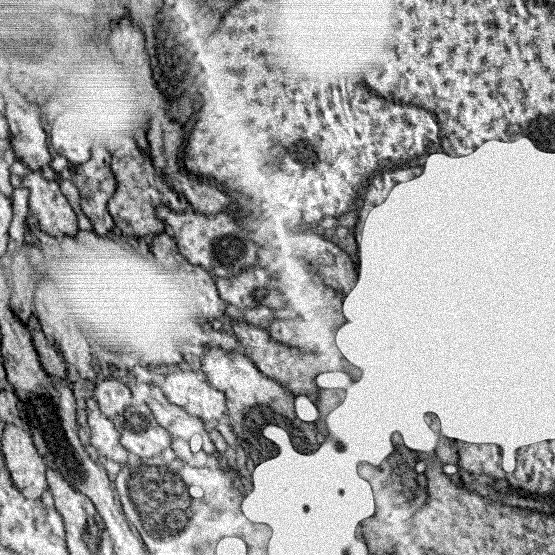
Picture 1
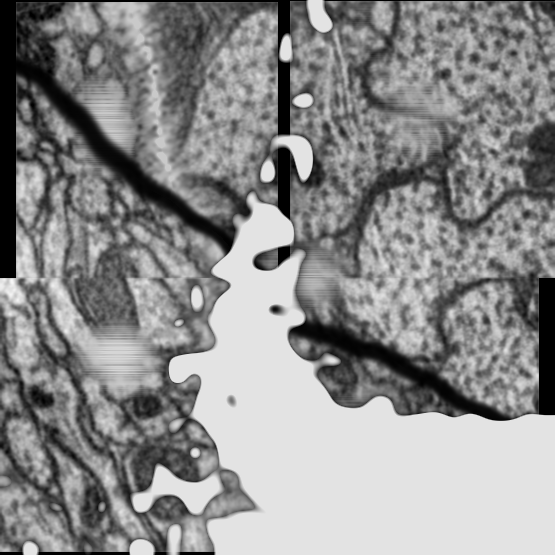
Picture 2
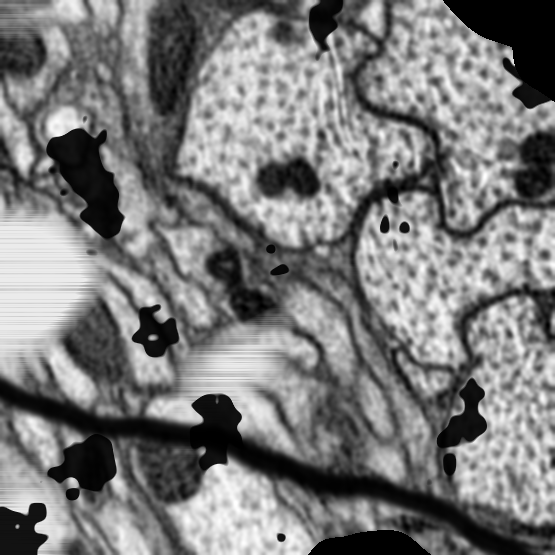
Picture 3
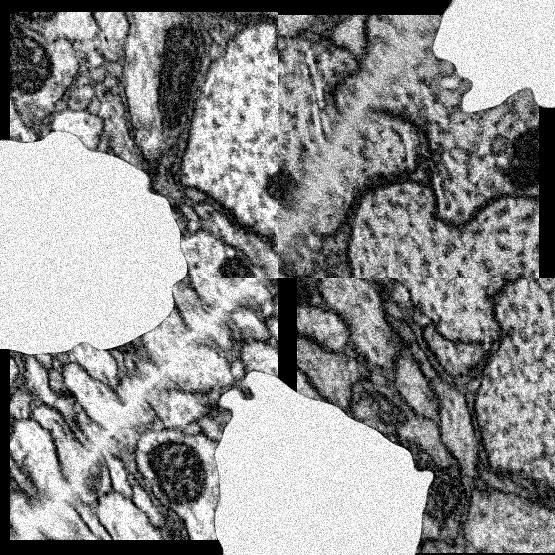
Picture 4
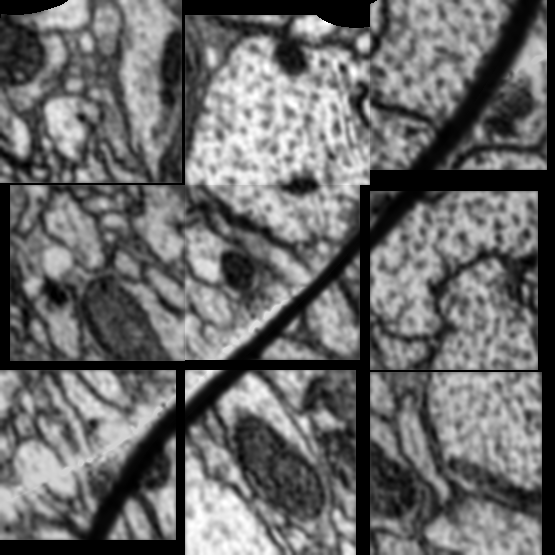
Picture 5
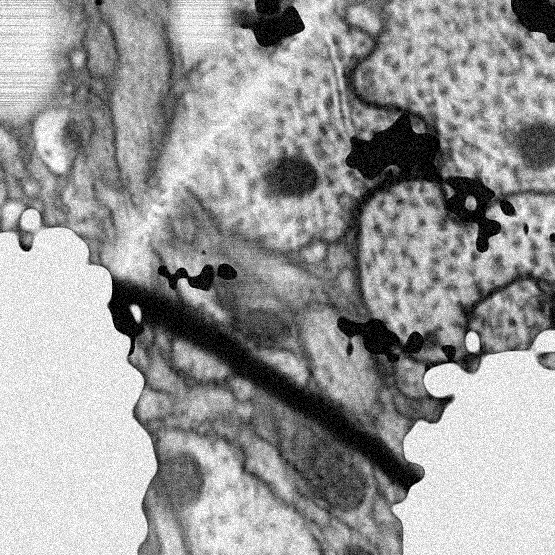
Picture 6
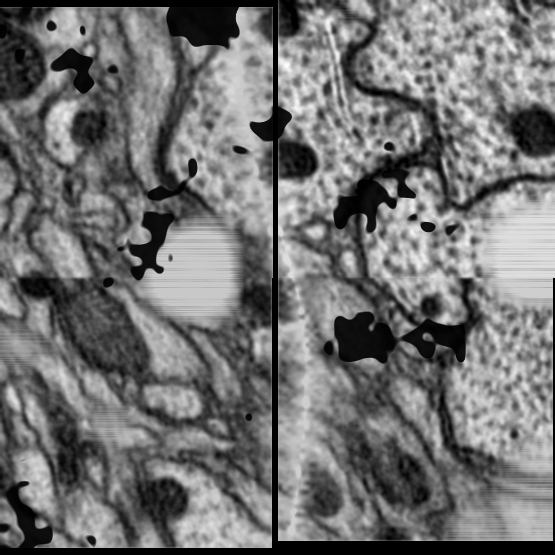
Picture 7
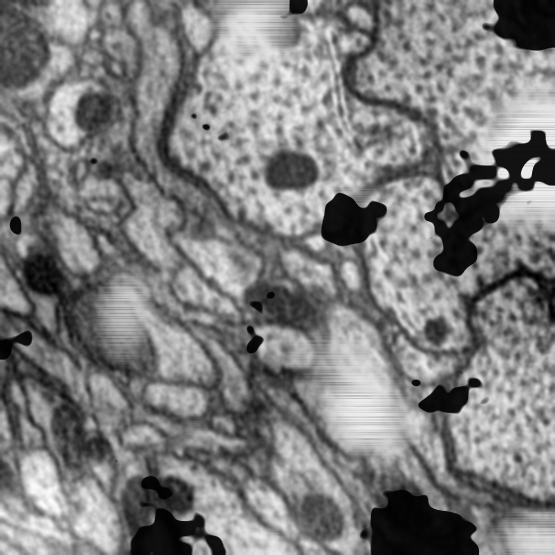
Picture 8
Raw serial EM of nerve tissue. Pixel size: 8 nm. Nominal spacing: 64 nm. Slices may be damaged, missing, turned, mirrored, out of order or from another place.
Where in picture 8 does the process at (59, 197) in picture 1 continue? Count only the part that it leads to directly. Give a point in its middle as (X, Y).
(77, 250)

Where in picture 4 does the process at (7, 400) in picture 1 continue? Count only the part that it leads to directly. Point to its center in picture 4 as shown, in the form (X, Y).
(20, 409)

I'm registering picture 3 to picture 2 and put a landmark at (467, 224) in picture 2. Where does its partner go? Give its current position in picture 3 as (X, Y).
(461, 235)

